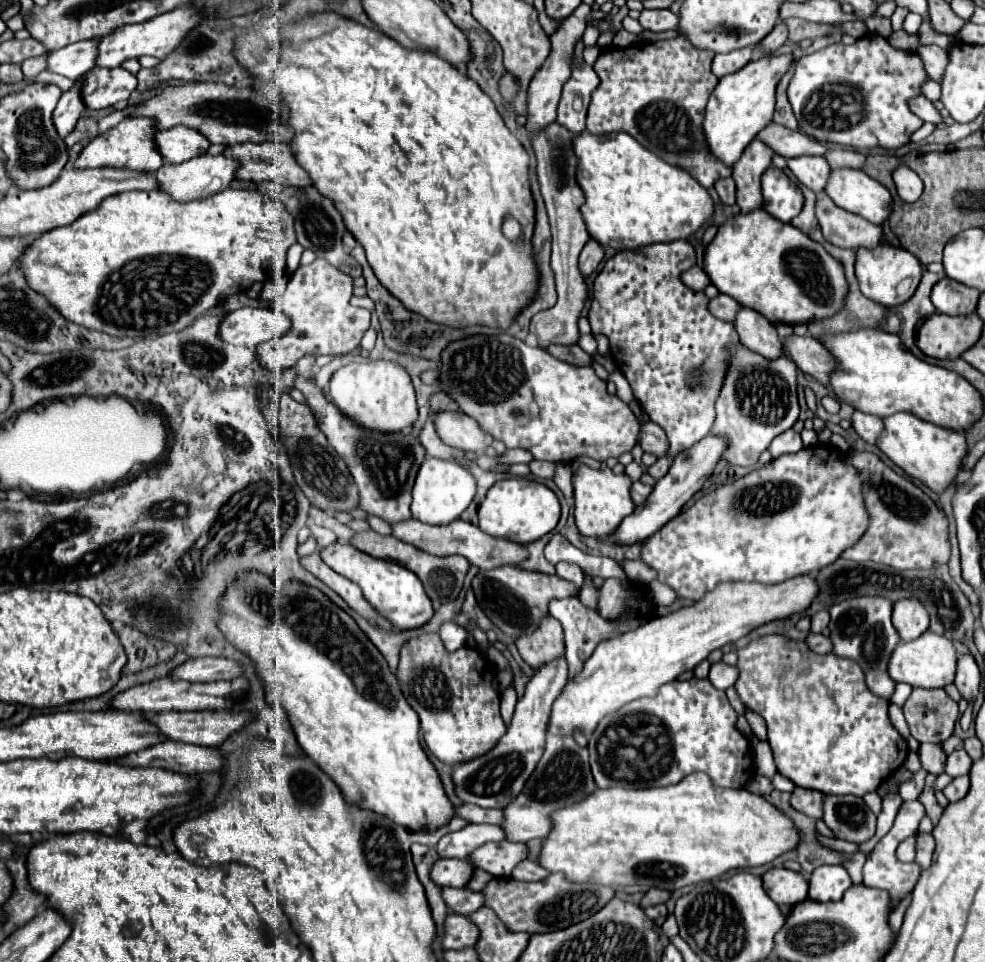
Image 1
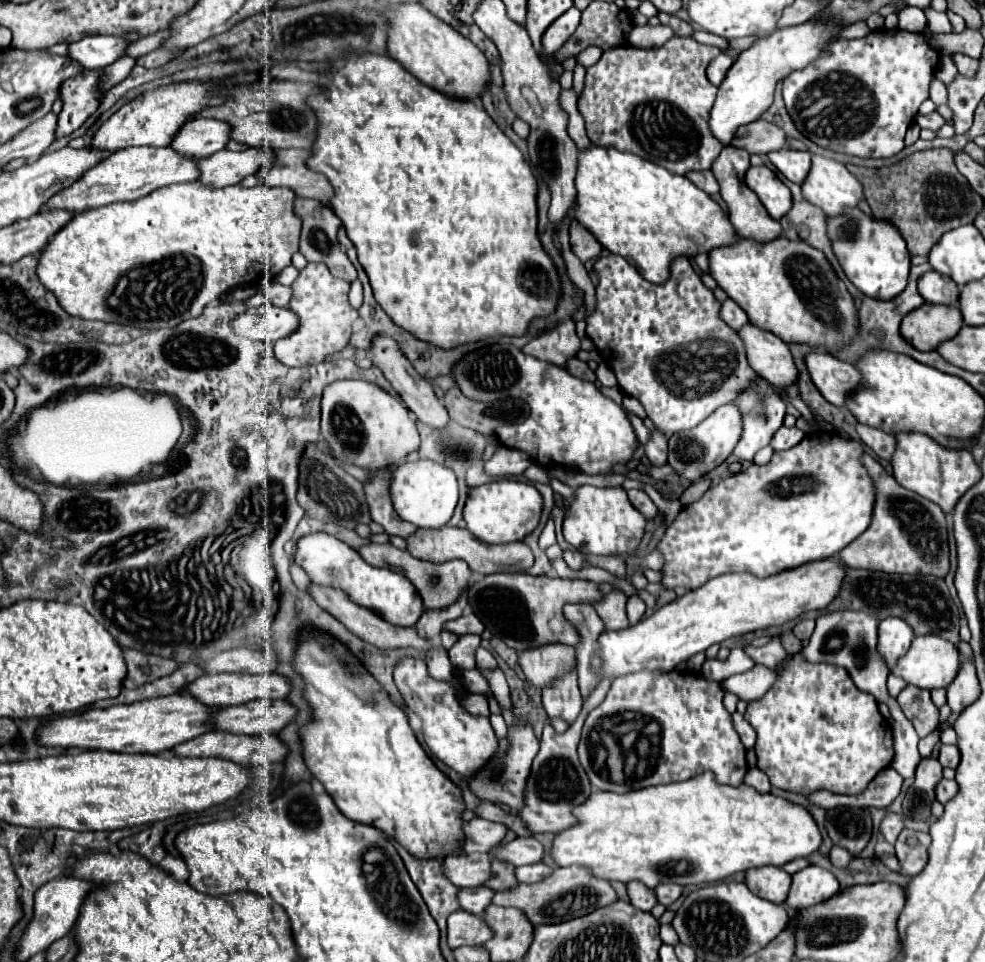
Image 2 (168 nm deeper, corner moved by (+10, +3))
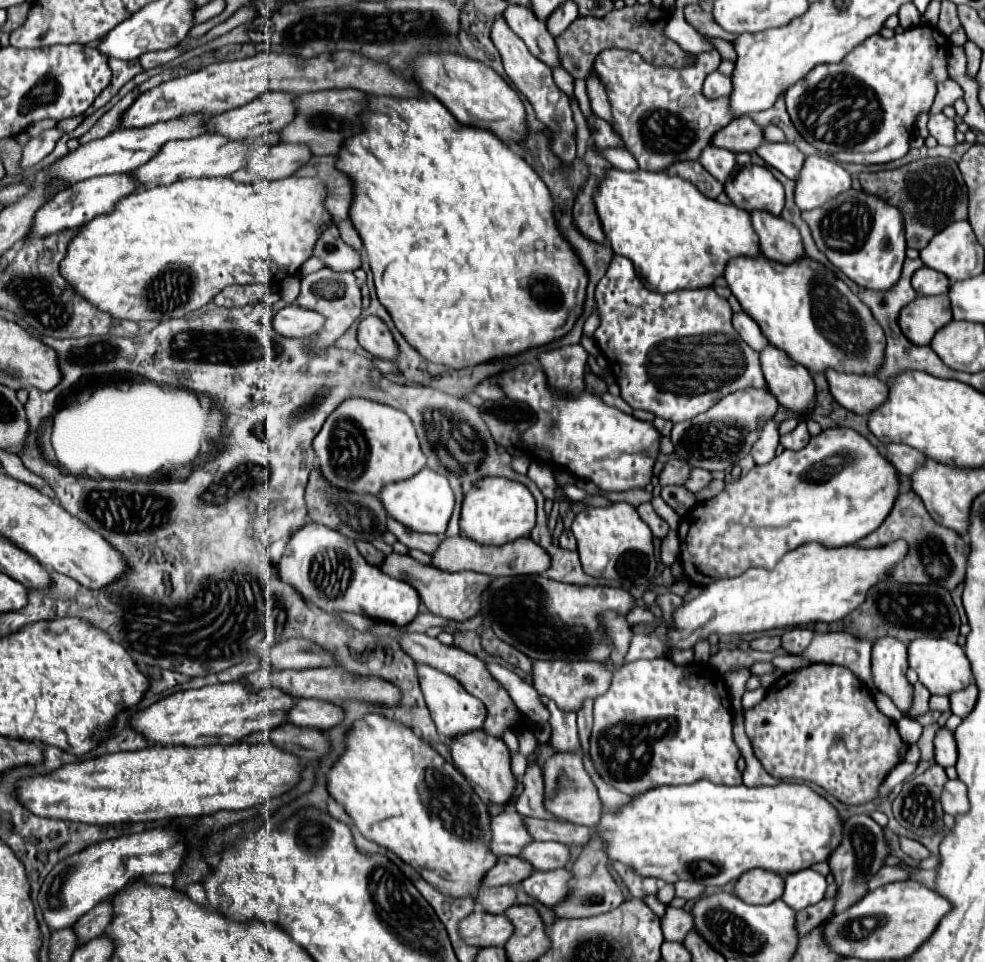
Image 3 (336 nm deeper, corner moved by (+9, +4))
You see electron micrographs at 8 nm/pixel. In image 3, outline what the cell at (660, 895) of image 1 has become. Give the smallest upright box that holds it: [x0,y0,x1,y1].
[674,881,704,899]

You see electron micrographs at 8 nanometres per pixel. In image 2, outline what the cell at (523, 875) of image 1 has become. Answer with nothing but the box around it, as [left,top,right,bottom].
[515,862,553,884]

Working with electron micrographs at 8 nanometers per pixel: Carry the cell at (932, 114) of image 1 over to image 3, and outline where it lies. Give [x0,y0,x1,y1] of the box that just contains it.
[928,113,956,145]

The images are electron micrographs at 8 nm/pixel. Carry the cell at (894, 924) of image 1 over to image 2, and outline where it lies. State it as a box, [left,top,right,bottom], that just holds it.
[895,830,931,874]

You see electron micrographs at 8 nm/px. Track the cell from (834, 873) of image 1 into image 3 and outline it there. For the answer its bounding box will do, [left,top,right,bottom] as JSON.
[782,869,828,911]

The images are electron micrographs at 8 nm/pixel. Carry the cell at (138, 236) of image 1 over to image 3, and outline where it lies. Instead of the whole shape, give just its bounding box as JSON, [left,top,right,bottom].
[60,173,332,321]

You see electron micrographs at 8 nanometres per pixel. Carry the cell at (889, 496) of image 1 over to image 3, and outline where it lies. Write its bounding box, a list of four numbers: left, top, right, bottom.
[856,491,968,591]

